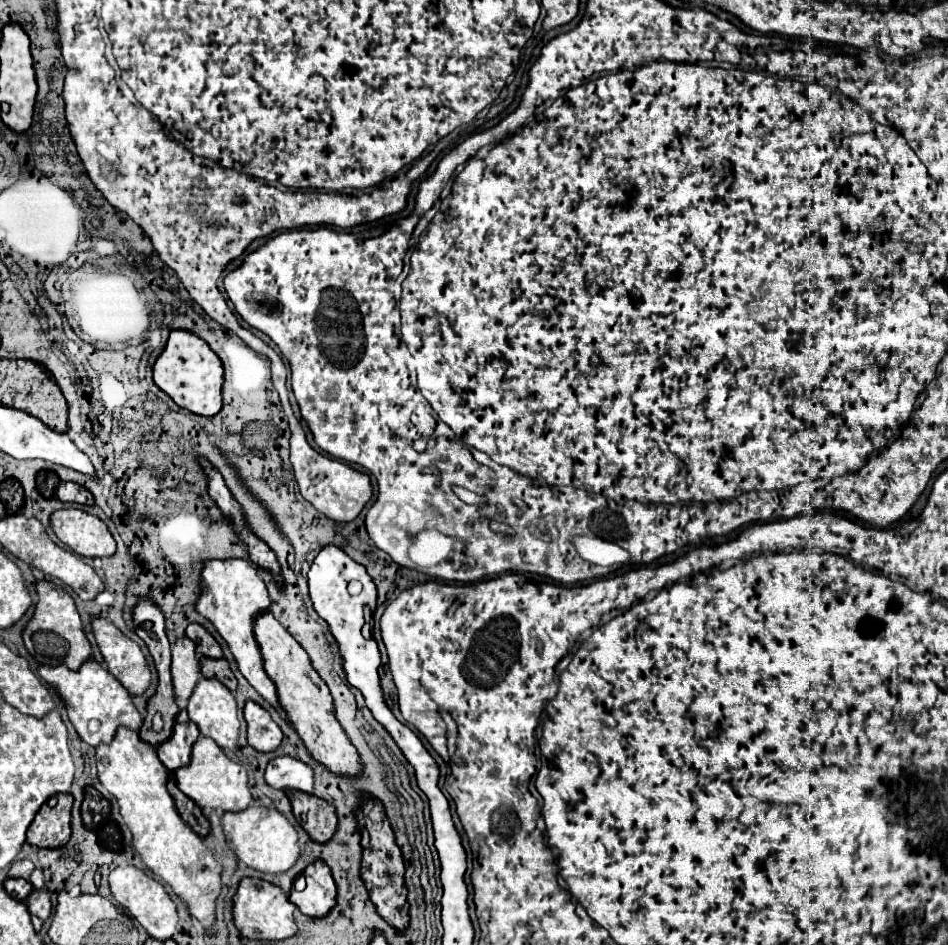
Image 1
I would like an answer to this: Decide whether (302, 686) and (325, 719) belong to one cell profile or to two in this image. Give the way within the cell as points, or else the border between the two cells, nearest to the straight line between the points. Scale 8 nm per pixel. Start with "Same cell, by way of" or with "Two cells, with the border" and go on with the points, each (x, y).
Same cell, by way of (320, 702)

